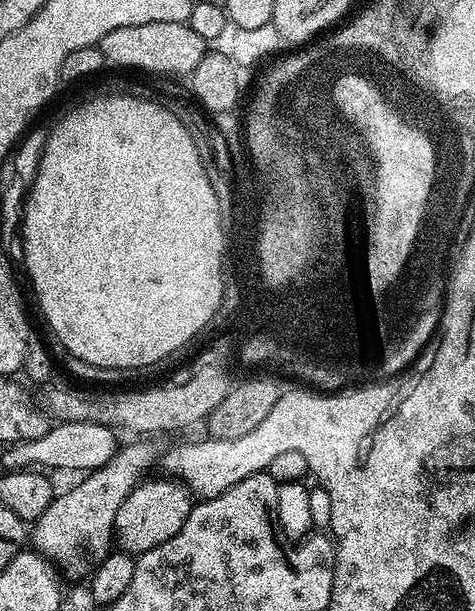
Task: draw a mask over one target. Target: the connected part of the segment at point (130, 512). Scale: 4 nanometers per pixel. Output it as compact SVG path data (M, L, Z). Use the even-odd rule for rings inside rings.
M147 478L139 483L128 497L124 497L124 505L120 505L120 513L116 513L112 535L115 540L118 538L117 546L127 555L137 557L156 549L156 545L164 545L168 537L176 537L176 533L180 533L180 525L184 525L188 517L192 506L191 492L176 479L161 478Z

